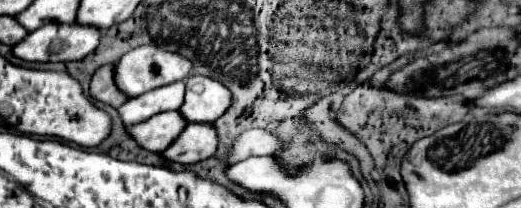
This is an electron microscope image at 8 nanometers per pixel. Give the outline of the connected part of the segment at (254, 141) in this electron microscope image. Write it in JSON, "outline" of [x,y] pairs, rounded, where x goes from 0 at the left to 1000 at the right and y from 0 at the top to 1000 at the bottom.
{"outline":[[[472,625],[464,635],[438,750],[434,750],[434,788],[449,788],[449,779],[461,779],[461,769],[472,769],[480,750],[514,750],[514,740],[526,740],[537,702],[537,673],[522,644],[514,644],[511,625]]]}

